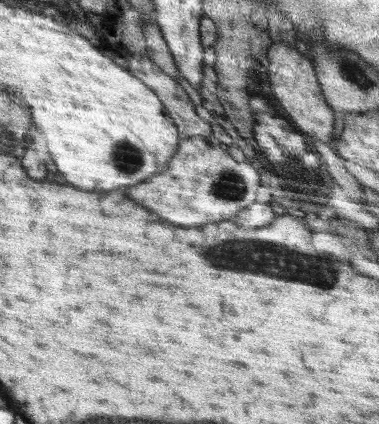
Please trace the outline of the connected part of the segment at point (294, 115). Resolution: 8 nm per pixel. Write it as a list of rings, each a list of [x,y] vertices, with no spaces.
[[[283,41],[274,42],[267,50],[267,73],[274,95],[288,116],[291,116],[293,124],[297,124],[301,132],[305,132],[309,137],[333,144],[337,140],[335,138],[337,111],[333,111],[331,104],[327,103],[326,93],[323,92],[310,54],[303,56],[293,45],[287,45]]]

